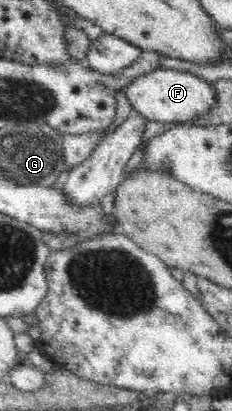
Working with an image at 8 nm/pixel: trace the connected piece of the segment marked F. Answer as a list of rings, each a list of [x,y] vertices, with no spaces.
[[[157,69],[148,74],[143,74],[132,79],[132,82],[125,86],[123,92],[133,108],[133,112],[141,114],[150,122],[173,122],[176,124],[186,123],[190,118],[206,114],[216,102],[216,93],[208,80],[204,80],[189,72],[170,69]]]

